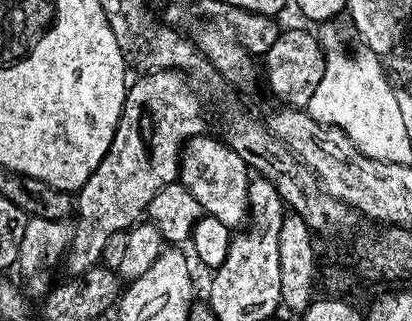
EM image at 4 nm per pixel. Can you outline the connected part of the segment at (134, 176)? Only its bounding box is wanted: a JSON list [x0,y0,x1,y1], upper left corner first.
[64,70,206,276]

